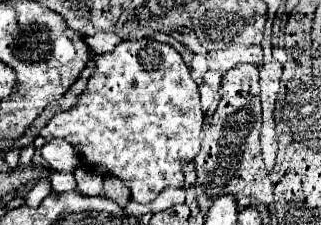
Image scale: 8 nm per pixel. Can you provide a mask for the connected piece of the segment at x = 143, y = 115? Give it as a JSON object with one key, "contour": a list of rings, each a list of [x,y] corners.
{"contour":[[[147,38],[139,42],[121,42],[113,52],[95,56],[95,72],[91,74],[87,88],[79,94],[77,106],[55,114],[43,128],[41,136],[47,142],[53,138],[67,140],[89,166],[101,174],[113,172],[115,176],[123,178],[123,182],[127,182],[131,188],[131,198],[135,202],[147,204],[153,202],[163,188],[183,186],[181,162],[193,160],[199,154],[205,130],[207,120],[201,110],[199,90],[181,54],[169,44]]]}

